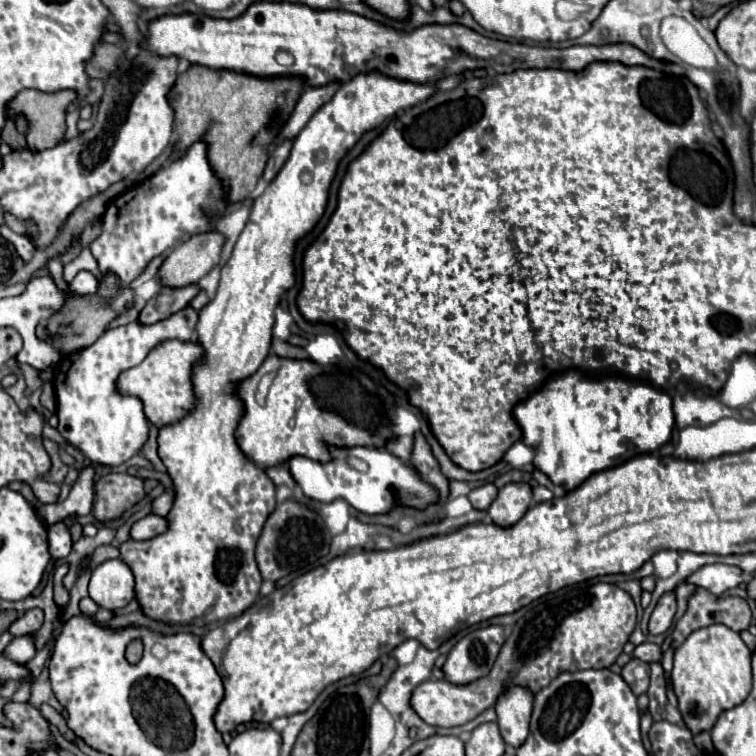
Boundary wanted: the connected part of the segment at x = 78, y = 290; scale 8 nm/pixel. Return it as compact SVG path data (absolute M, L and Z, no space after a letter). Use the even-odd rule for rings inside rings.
M86 270L78 272L76 278L74 278L74 282L70 284L70 290L72 290L74 294L78 294L78 296L86 296L88 294L94 296L97 288L98 280L94 278L94 274L90 274L90 272L86 272Z

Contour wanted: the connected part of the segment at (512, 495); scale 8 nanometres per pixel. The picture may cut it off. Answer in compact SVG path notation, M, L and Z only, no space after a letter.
M506 484L500 488L496 502L488 508L488 516L500 528L516 524L532 504L532 488L528 484Z

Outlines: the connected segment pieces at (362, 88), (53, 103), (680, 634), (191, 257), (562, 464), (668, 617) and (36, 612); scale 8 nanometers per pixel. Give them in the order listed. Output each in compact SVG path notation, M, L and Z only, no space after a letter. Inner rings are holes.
M378 72L358 74L350 82L342 84L332 100L324 104L302 128L302 132L292 142L286 164L268 184L264 194L254 200L250 218L234 244L232 256L220 270L218 292L198 312L200 320L196 326L196 334L198 342L204 346L204 360L194 368L194 390L198 396L196 410L180 422L164 426L158 434L158 456L174 482L174 506L166 514L168 528L164 534L152 540L126 540L120 546L120 560L128 564L134 574L136 602L140 604L144 616L168 624L194 624L204 620L208 614L208 624L218 624L222 620L240 616L256 602L262 586L262 576L254 560L254 550L268 514L276 508L276 486L260 466L256 466L240 452L236 444L234 430L246 408L244 402L234 396L234 382L240 382L242 378L254 374L270 352L274 310L280 302L280 296L296 284L296 242L310 234L324 216L328 190L336 176L340 160L362 138L364 132L378 128L396 112L416 106L418 102L432 96L432 92L432 84L398 82Z
M22 90L8 104L10 116L24 112L30 120L30 130L26 132L30 150L54 148L64 140L66 108L74 98L76 92L72 90L58 90L52 94L40 90Z
M698 588L688 602L686 614L674 624L672 634L662 644L662 650L666 650L670 644L678 648L694 630L710 624L724 624L736 632L742 632L748 628L750 618L752 614L744 598L716 598L706 590Z
M218 230L188 238L186 242L170 250L158 276L164 280L166 286L172 288L196 284L220 262L224 242L226 238Z
M566 372L554 376L544 388L530 394L514 410L514 416L522 428L522 442L534 450L534 466L544 472L552 484L562 486L566 492L578 488L588 476L624 464L636 454L648 454L658 450L670 440L674 428L672 398L646 382L626 380L620 376L606 376L596 380L582 372Z
M674 592L672 594L664 594L664 598L660 598L660 602L656 604L652 616L650 616L650 624L648 630L652 636L664 634L670 630L672 622L674 622L674 614L676 614L676 600L674 600Z
M32 608L28 610L26 614L22 614L12 626L10 626L10 632L12 636L24 636L24 634L32 634L36 630L40 630L44 622L44 612L40 608Z

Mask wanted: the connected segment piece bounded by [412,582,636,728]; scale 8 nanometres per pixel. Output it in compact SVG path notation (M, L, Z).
M598 582L598 584L590 584L590 586L574 584L572 588L558 590L556 596L546 596L546 600L534 602L530 606L526 616L522 616L514 624L512 634L506 638L492 670L486 676L482 676L474 682L468 682L468 684L452 684L448 680L426 680L414 690L412 708L418 712L418 716L424 722L428 722L432 726L450 728L450 726L466 724L466 722L474 720L478 714L482 714L484 710L492 708L496 704L500 692L506 692L508 688L524 686L532 694L536 694L538 690L548 686L554 678L558 678L562 672L576 672L582 668L594 668L594 670L610 668L616 662L616 658L620 656L624 644L628 642L634 626L636 626L636 606L628 592L620 590L614 584L606 584L606 582Z

